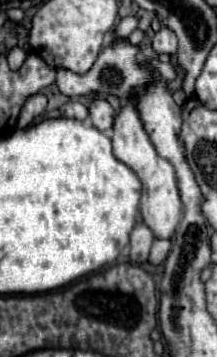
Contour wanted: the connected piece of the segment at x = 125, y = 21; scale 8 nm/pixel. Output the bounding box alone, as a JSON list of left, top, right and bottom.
[116,16,138,38]

